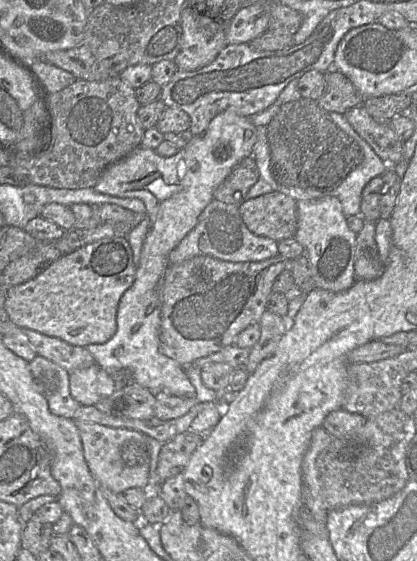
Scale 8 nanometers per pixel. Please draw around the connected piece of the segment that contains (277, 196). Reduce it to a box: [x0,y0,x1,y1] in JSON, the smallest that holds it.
[239,191,297,242]

